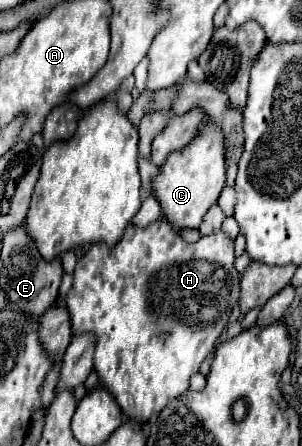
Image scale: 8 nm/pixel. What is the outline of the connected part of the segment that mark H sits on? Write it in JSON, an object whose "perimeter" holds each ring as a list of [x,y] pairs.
{"perimeter":[[[158,219],[152,225],[138,229],[134,225],[128,225],[124,231],[124,237],[120,239],[120,243],[114,249],[108,249],[106,245],[94,243],[92,247],[86,249],[86,253],[78,259],[76,271],[74,271],[74,283],[66,295],[66,309],[70,313],[70,325],[72,325],[72,335],[80,335],[80,333],[92,333],[96,339],[96,353],[94,353],[94,369],[102,381],[102,385],[108,389],[108,393],[112,393],[118,401],[118,405],[122,407],[124,415],[134,421],[134,423],[146,423],[152,415],[158,415],[172,399],[184,395],[190,387],[190,377],[192,373],[196,373],[202,365],[202,361],[212,353],[216,339],[220,337],[220,333],[224,331],[230,311],[238,305],[238,297],[240,297],[240,273],[234,269],[234,245],[232,241],[222,233],[216,231],[212,235],[202,237],[198,243],[186,243],[178,233],[174,233],[168,225],[168,221]]]}

